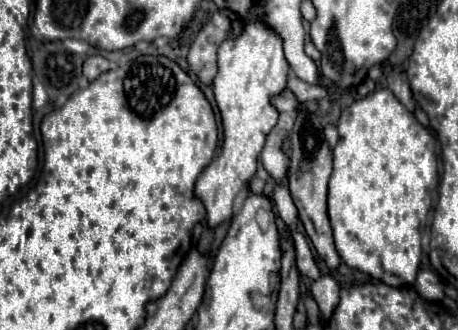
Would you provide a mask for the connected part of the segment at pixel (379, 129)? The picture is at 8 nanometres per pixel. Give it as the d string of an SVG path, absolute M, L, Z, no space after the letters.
M378 89L370 95L366 95L364 99L354 101L350 107L346 107L338 119L338 133L340 133L340 141L332 150L333 169L328 184L328 217L331 223L332 231L334 231L334 243L336 243L336 251L342 257L342 261L358 271L364 271L368 275L372 275L374 279L382 279L384 283L392 285L392 287L402 287L402 285L412 285L415 282L418 270L420 268L420 231L418 227L426 225L426 217L432 205L432 193L438 185L438 157L436 157L436 133L432 129L422 127L416 117L394 97L394 93L390 89Z

